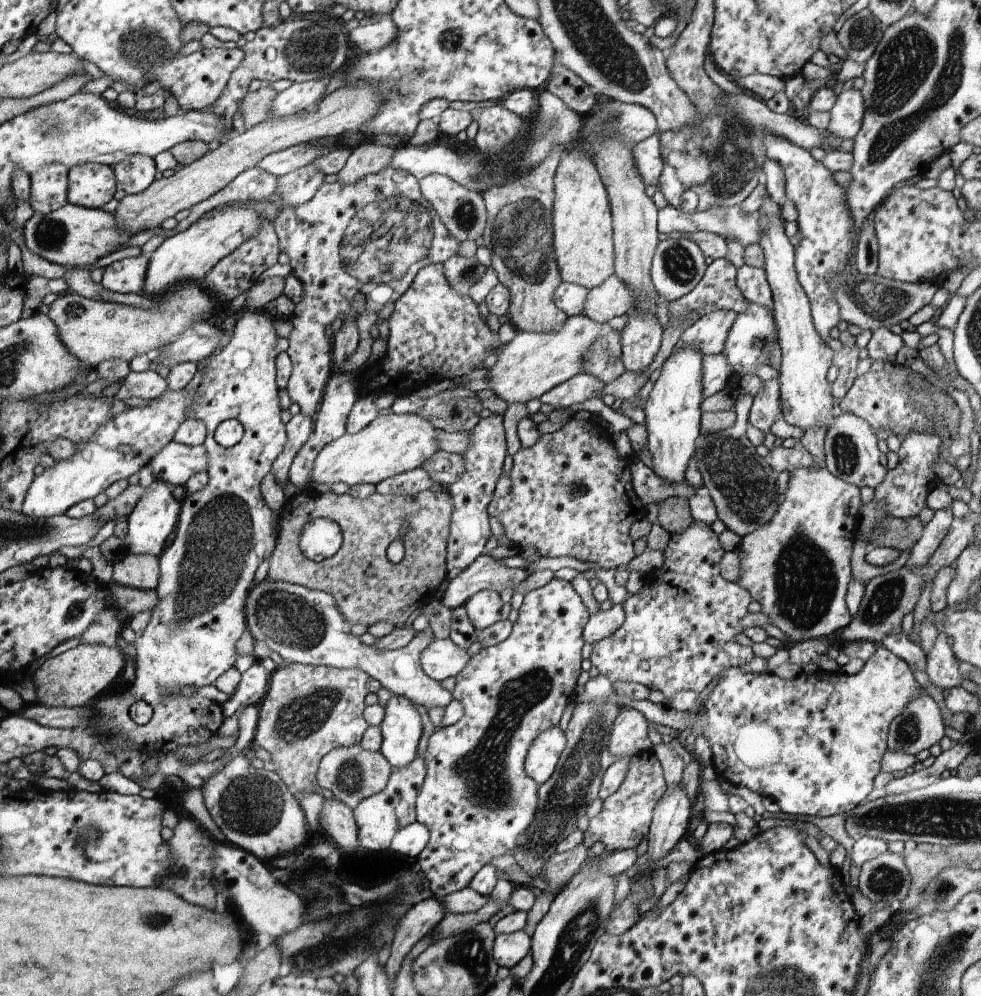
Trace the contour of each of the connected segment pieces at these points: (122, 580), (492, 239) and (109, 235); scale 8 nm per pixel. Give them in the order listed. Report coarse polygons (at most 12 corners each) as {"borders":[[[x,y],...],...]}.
{"borders":[[[129,554],[114,562],[111,582],[155,590],[159,557]],[[560,146],[481,193],[484,245],[519,331],[559,330]],[[73,205],[25,223],[32,254],[82,268],[134,234],[114,212]]]}

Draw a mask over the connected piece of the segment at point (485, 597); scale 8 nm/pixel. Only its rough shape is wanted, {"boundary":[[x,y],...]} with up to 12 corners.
{"boundary":[[484,589],[464,604],[478,631],[501,620],[499,591]]}

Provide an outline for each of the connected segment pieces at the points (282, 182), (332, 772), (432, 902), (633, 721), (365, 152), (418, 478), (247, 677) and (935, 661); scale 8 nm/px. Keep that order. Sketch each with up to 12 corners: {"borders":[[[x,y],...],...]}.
{"borders":[[[310,163],[278,177],[284,206],[312,200],[326,174]],[[360,745],[319,765],[325,794],[354,810],[387,788],[391,763]],[[422,898],[396,925],[388,974],[400,972],[413,945],[434,932],[443,898]],[[622,708],[613,724],[611,752],[650,751],[647,718]],[[360,142],[338,173],[342,184],[387,169],[396,148]],[[423,468],[387,478],[375,487],[384,495],[415,495],[434,480]],[[258,661],[222,705],[224,717],[258,705],[272,672]],[[948,635],[927,654],[932,688],[946,692],[961,686],[958,660]]]}

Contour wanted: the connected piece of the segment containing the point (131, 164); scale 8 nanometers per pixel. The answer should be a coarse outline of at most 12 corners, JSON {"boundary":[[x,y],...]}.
{"boundary":[[148,154],[128,155],[115,165],[126,193],[139,193],[155,181]]}

